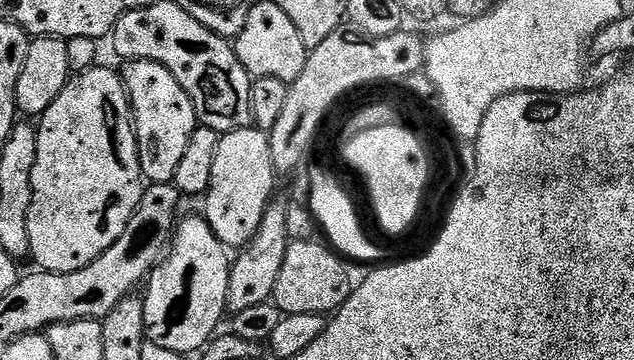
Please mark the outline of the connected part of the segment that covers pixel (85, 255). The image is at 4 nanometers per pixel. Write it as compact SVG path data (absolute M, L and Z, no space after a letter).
M101 68L85 69L82 73L70 76L68 83L63 87L63 91L59 91L55 103L51 103L51 107L47 107L47 111L41 114L36 122L39 148L35 155L35 171L31 171L31 191L33 194L31 195L31 207L27 211L27 239L29 240L31 261L37 264L34 266L38 270L47 273L70 273L95 263L95 259L99 259L99 255L106 253L124 235L125 228L133 220L133 214L140 207L147 188L147 182L139 163L139 147L135 139L133 112L129 106L129 96L125 90L125 84L122 83L121 74L116 68Z

